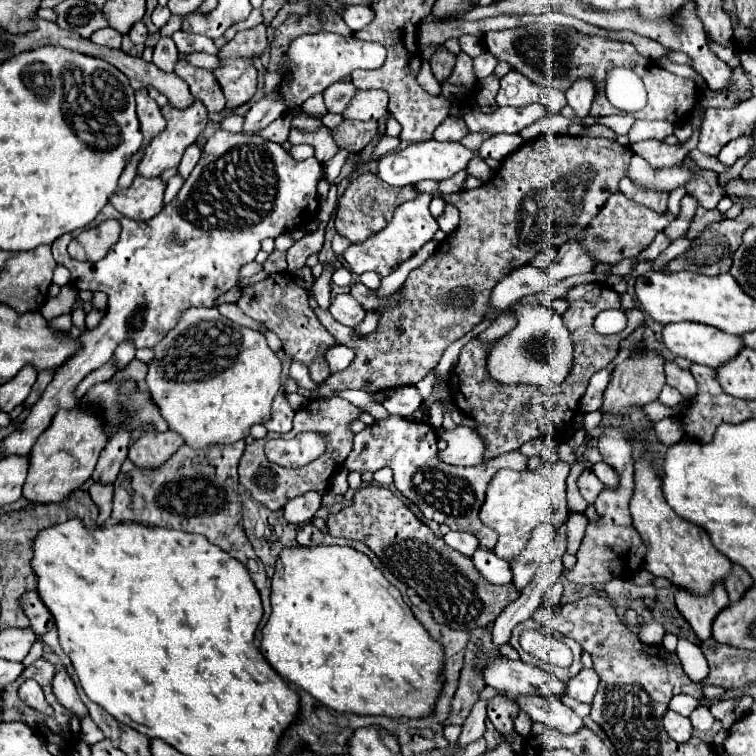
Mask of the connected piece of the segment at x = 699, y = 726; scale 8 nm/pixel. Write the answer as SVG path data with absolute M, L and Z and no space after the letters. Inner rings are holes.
M698 704L696 710L690 714L690 722L696 730L710 730L714 724L714 716L710 714L710 710L704 704Z

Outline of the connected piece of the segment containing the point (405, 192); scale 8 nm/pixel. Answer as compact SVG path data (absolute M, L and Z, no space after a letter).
M366 172L360 174L356 178L350 180L346 192L340 196L338 208L336 208L336 216L334 216L334 226L336 232L340 236L346 236L352 244L358 244L366 238L370 238L372 234L380 232L382 228L388 226L388 222L392 220L394 210L406 202L406 200L414 200L418 196L418 192L414 190L414 186L404 186L404 188L396 188L396 186L388 186L384 184L380 178L376 178L376 174Z

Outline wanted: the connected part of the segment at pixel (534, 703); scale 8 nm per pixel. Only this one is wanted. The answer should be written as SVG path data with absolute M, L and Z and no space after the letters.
M526 696L526 698L516 698L514 702L520 704L520 708L528 712L534 722L544 722L546 726L556 728L562 734L576 734L580 728L584 728L584 720L576 716L574 710L564 706L560 700Z

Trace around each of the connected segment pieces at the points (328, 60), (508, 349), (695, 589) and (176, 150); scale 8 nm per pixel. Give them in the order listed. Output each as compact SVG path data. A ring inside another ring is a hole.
M322 30L322 32L298 36L296 40L292 40L292 44L286 50L286 56L288 56L290 72L288 74L268 72L264 90L268 94L274 88L278 88L284 94L288 108L294 108L294 106L302 106L304 100L308 100L310 96L318 92L324 92L330 84L338 82L340 78L352 74L358 68L364 68L364 70L380 68L386 60L386 48L376 42L362 42L362 40L356 40L354 36L344 38L340 34Z
M514 304L510 312L516 318L516 326L504 334L488 354L488 374L492 380L542 388L560 386L572 370L572 336L562 316L548 304Z
M648 452L640 462L636 462L634 480L636 488L630 500L630 514L634 518L634 528L648 548L648 554L644 556L644 570L670 580L676 588L688 590L690 594L712 592L712 588L730 574L732 562L712 548L712 542L702 528L676 516L676 512L668 506L662 494L662 480L656 476L656 470L652 468L652 456Z
M194 100L192 106L188 106L184 110L178 110L172 104L166 104L166 106L162 106L162 114L166 118L166 130L148 144L146 154L144 154L144 158L142 158L142 162L138 166L138 174L144 176L144 178L160 176L166 168L178 166L186 146L192 144L202 134L202 130L206 128L206 122L208 122L208 112L206 112L204 104L200 104L200 100Z

